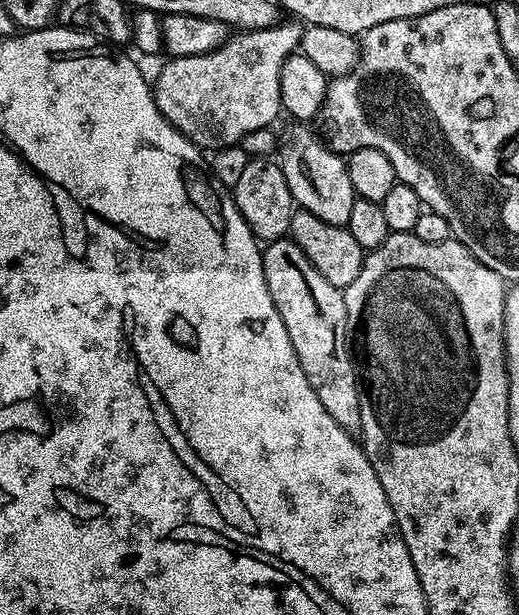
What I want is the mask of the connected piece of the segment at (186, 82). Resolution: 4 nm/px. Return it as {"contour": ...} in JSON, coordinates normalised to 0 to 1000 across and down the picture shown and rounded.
{"contour":[[[553,33],[561,36],[543,34],[539,39],[520,42],[511,49],[478,49],[474,52],[459,54],[455,59],[439,60],[437,70],[426,78],[418,78],[410,85],[395,85],[387,91],[356,91],[355,94],[329,94],[314,107],[314,115],[306,120],[306,128],[297,128],[295,145],[299,150],[299,167],[303,169],[310,184],[322,195],[355,218],[376,237],[389,241],[399,247],[412,247],[430,244],[437,237],[451,237],[466,233],[468,223],[480,215],[495,215],[503,208],[522,205],[528,200],[528,192],[541,185],[541,174],[545,164],[541,163],[541,114],[553,94],[576,81],[576,67],[586,52],[586,44],[574,34]]]}

